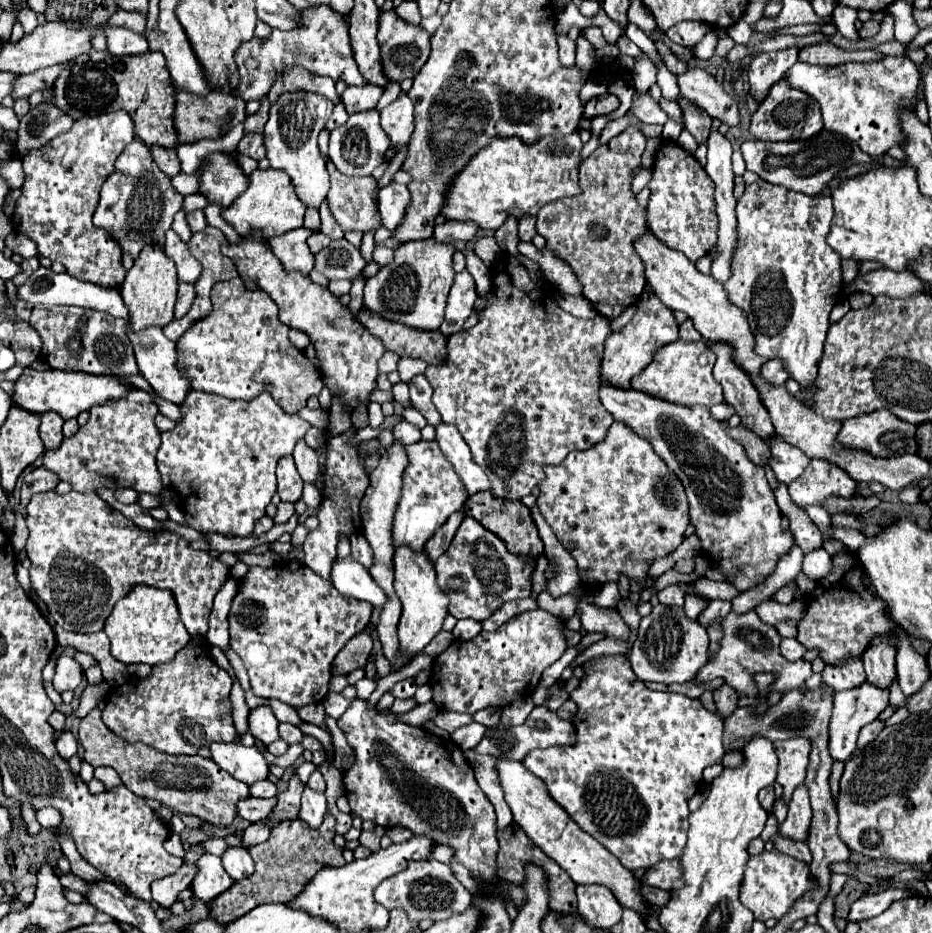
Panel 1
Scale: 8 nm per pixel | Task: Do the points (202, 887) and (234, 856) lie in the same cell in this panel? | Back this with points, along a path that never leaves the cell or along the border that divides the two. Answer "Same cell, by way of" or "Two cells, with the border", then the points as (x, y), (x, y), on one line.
Two cells, with the border (221, 856), (222, 864), (225, 868), (225, 871), (234, 879), (234, 881)

